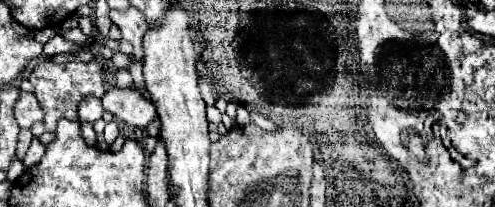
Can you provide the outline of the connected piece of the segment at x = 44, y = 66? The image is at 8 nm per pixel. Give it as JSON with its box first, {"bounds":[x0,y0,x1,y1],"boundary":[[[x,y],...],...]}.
{"bounds":[29,59,105,131],"boundary":[[[45,59],[33,67],[29,81],[35,87],[35,97],[45,113],[43,123],[45,123],[47,131],[55,131],[55,125],[61,117],[65,117],[69,121],[77,121],[77,105],[87,95],[103,95],[105,93],[105,87],[101,81],[101,67],[97,63],[79,63],[79,61],[53,63],[51,59]]]}

